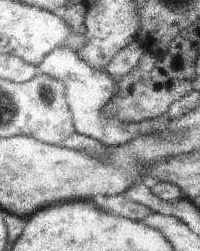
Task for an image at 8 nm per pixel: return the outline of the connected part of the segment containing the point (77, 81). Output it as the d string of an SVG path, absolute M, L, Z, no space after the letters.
M64 46L52 51L42 63L37 65L38 73L60 78L67 89L67 102L74 118L75 131L92 139L101 141L107 148L116 148L130 143L138 136L154 136L160 140L179 142L183 137L178 132L173 132L171 119L167 117L152 118L139 122L124 122L116 116L107 113L107 105L119 92L119 81L107 71L101 72L89 66L74 49Z

